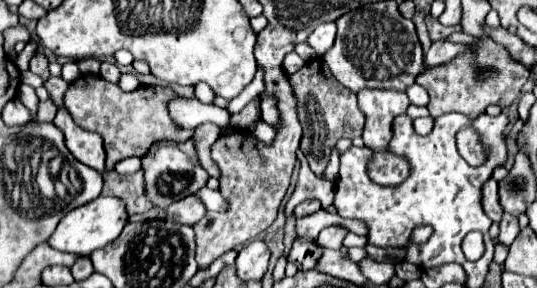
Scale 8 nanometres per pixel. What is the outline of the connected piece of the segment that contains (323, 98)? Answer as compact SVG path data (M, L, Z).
M321 58L309 60L299 72L289 76L289 82L293 84L293 92L297 96L297 116L303 128L301 150L309 162L309 168L315 174L323 174L337 140L343 136L361 136L365 116L357 106L357 96L335 80L335 76L329 72L329 66Z

